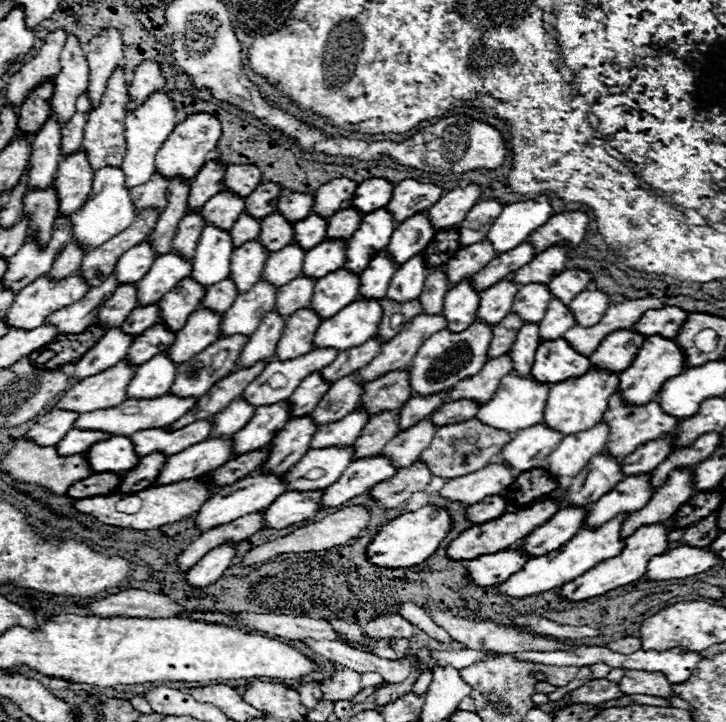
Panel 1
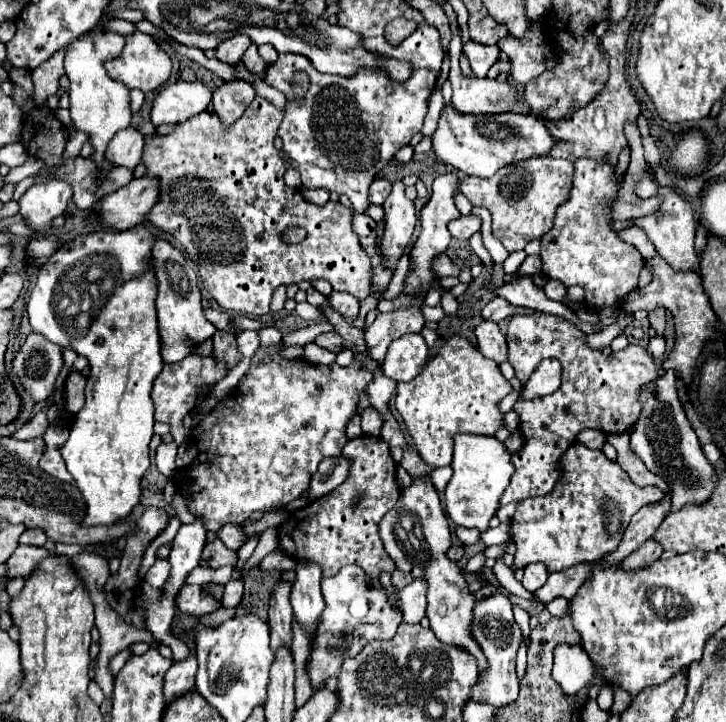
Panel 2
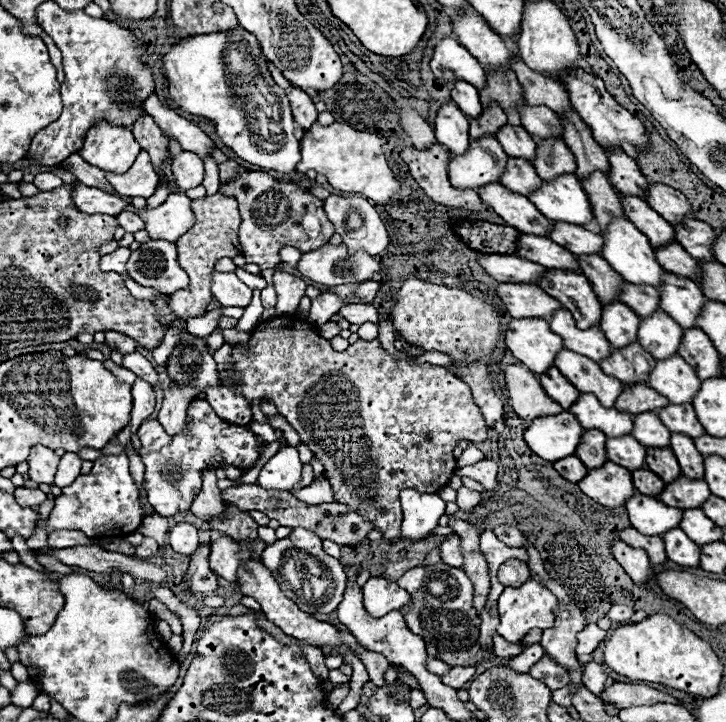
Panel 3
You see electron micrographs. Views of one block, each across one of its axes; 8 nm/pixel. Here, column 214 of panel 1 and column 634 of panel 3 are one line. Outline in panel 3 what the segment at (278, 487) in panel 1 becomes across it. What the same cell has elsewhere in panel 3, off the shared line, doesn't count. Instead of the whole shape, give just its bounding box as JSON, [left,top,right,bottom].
[626,492,682,536]

